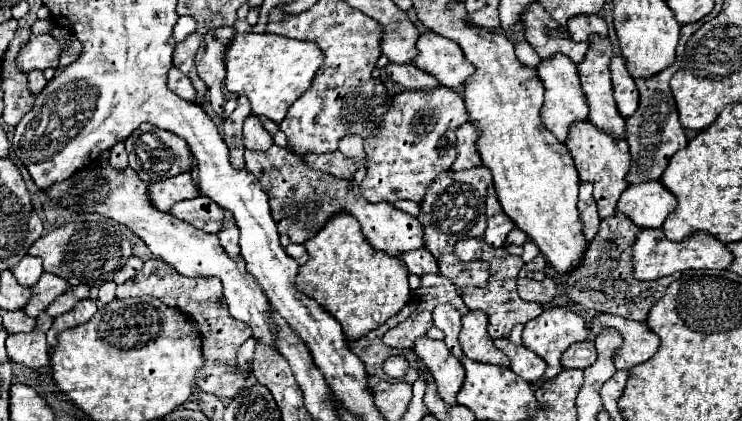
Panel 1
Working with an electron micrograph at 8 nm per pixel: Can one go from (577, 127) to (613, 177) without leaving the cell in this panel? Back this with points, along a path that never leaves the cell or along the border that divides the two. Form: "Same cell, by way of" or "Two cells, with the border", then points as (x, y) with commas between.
Same cell, by way of (596, 139), (614, 170)

